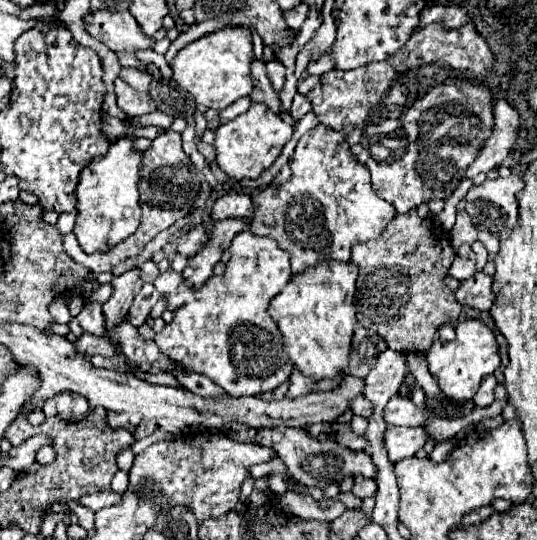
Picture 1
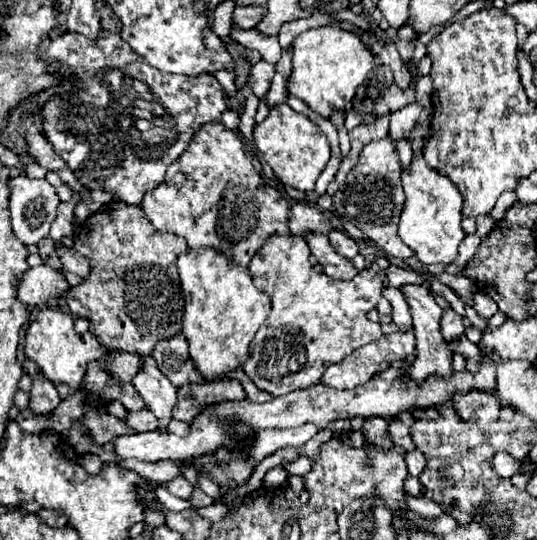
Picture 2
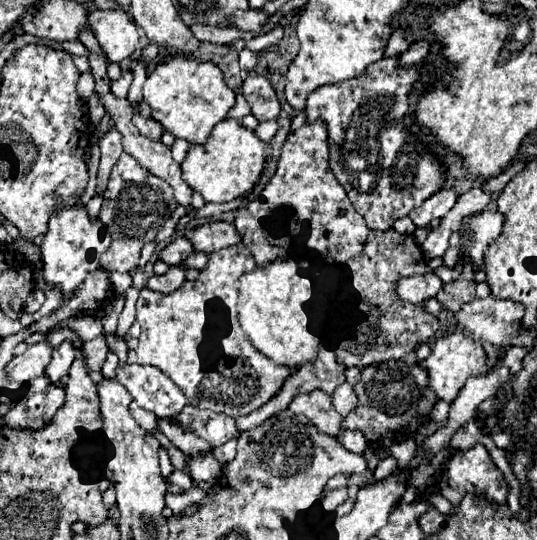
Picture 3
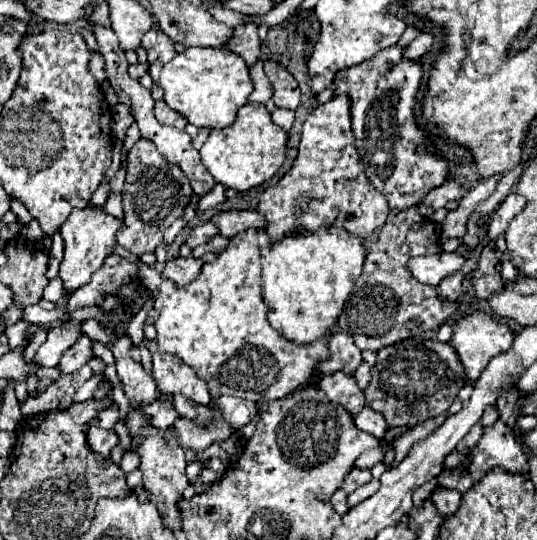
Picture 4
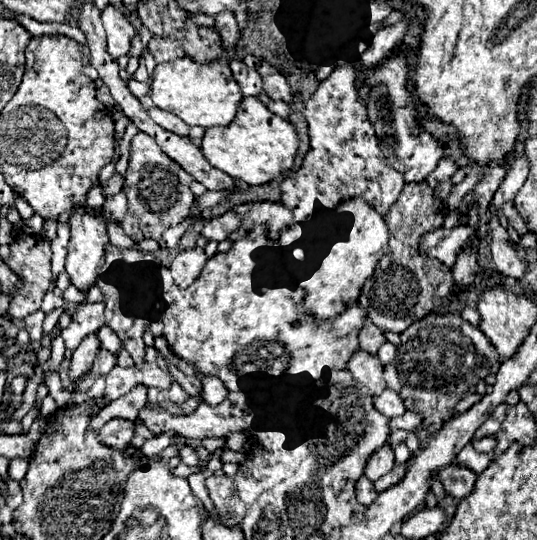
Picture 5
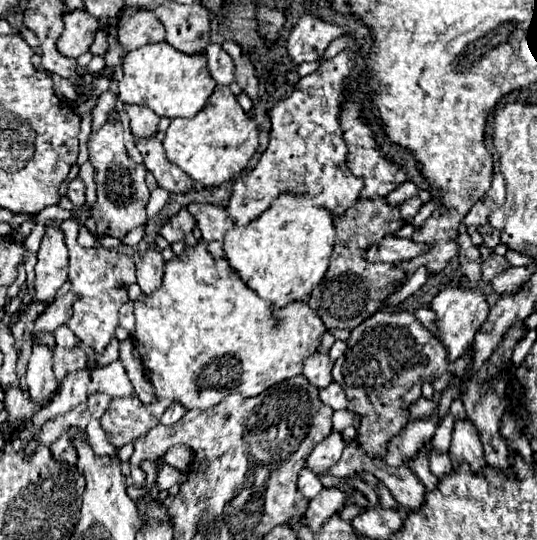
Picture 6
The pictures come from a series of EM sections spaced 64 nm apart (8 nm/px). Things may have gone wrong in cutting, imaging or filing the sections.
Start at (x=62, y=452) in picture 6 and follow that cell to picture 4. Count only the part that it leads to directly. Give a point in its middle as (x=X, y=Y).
(x=100, y=441)

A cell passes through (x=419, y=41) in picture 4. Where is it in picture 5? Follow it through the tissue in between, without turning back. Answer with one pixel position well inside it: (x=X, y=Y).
(x=349, y=159)

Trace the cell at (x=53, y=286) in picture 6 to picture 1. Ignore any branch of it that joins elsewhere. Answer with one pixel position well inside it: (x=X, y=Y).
(x=108, y=212)

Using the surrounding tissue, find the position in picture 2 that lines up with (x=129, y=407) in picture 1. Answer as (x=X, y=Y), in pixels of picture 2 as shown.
(x=410, y=406)

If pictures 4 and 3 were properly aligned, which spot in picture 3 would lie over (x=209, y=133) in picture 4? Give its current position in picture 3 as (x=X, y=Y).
(x=189, y=149)

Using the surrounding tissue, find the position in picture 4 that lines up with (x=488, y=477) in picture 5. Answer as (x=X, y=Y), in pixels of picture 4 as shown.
(x=470, y=496)

